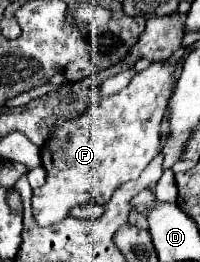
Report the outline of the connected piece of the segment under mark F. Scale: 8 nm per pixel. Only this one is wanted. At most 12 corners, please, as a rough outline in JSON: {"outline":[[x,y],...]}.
{"outline":[[184,59],[56,125],[40,151],[46,227],[106,205],[160,153]]}

